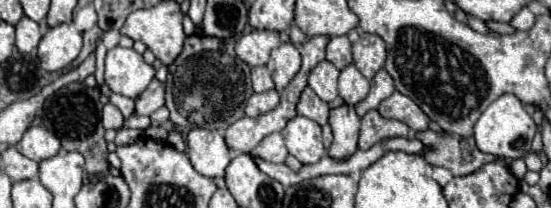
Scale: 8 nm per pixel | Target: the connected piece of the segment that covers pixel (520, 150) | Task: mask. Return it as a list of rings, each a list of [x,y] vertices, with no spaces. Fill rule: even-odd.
[[[515,95],[495,99],[475,123],[475,141],[483,153],[493,153],[503,159],[519,159],[531,153],[531,115]]]

